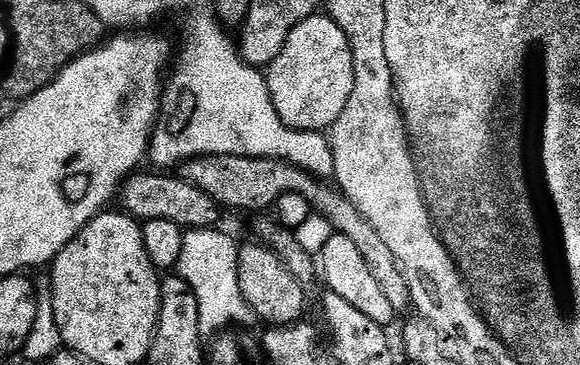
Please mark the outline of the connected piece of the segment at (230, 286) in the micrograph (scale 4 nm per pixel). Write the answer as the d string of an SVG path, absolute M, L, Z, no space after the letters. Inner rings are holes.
M191 229L184 234L181 261L177 274L197 293L197 309L201 309L201 329L204 336L234 328L234 323L256 322L255 314L249 309L237 281L237 261L240 244L234 243L220 229Z

